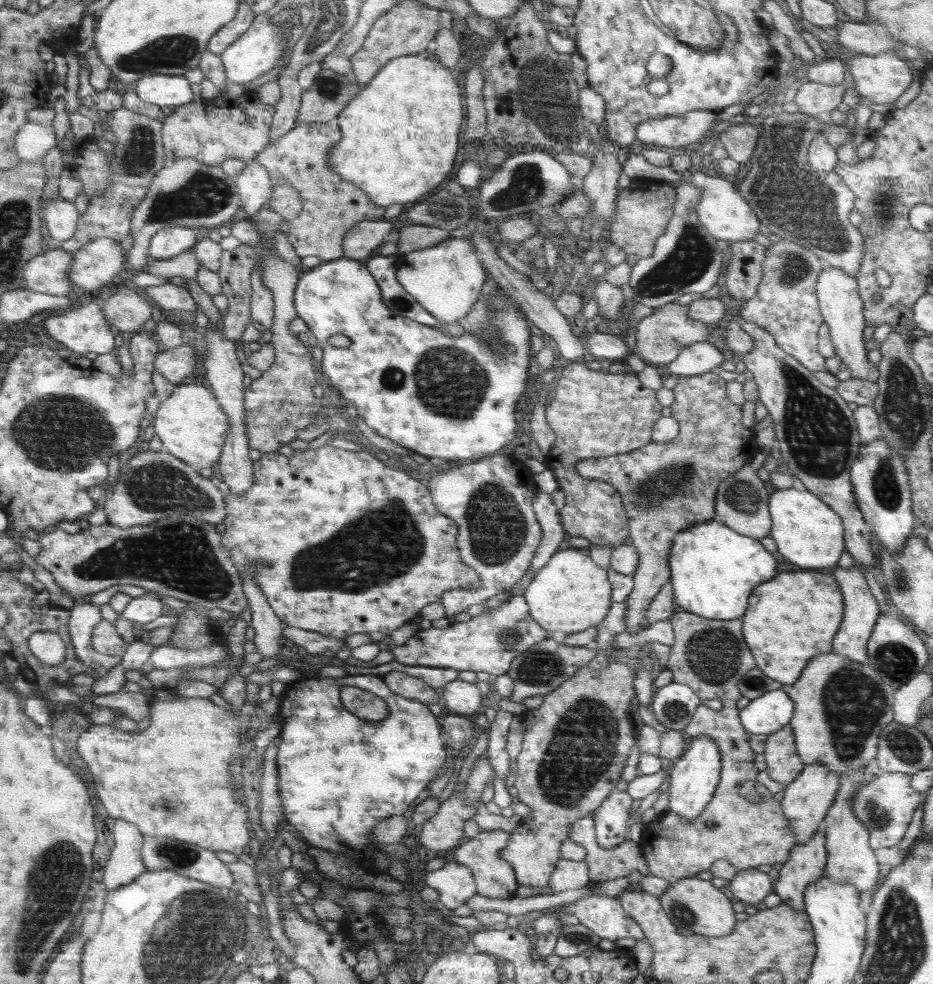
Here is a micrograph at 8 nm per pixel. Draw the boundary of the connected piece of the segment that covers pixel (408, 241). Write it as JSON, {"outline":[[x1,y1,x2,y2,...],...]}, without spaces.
{"outline":[[411,224,401,228,400,238,397,242,398,252,405,255,415,250,432,246,434,243,438,244,455,234,436,227]]}

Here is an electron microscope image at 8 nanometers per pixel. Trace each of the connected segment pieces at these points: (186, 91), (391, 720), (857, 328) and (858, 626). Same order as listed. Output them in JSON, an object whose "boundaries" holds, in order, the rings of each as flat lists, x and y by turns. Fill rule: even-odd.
{"boundaries":[[[155,74,144,77,133,84,132,90,140,100,160,107,180,107,189,105,194,100,190,82,184,75]],[[347,674,339,679,311,676,290,682,282,692,278,709,281,742,275,759,279,774,278,794,286,821,308,847,345,854,354,864,374,874,383,874,376,871,374,860,387,856,387,874,410,886,409,860,397,859,383,847,372,844,370,834,380,820,392,814,402,815,412,808,410,802,418,798,444,764,446,748,440,724,430,714,428,705,391,691,383,677],[343,686,364,688,382,698,389,708,386,720,368,724,352,716,342,706,340,688],[306,804,308,818,314,824,306,820]],[[826,265,817,278,817,300,820,302,824,324,829,326,829,336,834,346,835,356,852,371,851,378,877,383,879,373,877,366,870,363,864,342,865,316,863,315,863,300,858,292,856,277,846,274,840,267]],[[834,565,834,578,842,582,842,594,846,594,846,622,842,622,842,630,838,630,838,638,834,638,834,652,851,658,856,662,868,665,867,642,880,618,881,610,876,598,870,593,862,571,845,569]]]}

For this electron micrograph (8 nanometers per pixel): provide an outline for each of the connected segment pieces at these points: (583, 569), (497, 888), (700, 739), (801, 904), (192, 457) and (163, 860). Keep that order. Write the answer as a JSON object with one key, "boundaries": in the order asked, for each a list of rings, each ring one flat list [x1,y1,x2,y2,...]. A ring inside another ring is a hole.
{"boundaries":[[[580,549,559,550,550,557,544,568,534,576,523,593,530,618,544,630,574,634,591,626,596,626,610,608,610,581,608,570,598,566,589,556,584,556]],[[474,829,468,840,450,853,450,859,469,866,473,872,474,882,478,886,478,894,490,898,510,898,516,896,518,887,516,871,513,866,500,856,502,849,509,845,509,832,504,830,481,831]],[[707,734,694,736,687,752,676,759,672,765,668,811,672,811,686,821,696,821,702,815,702,811,709,806,709,802,720,784,721,753,718,745]],[[822,829,810,842,795,845,789,860,782,863,774,893,794,910,805,910,806,890,812,882,818,882,825,875,828,861,825,842,826,834]],[[178,384,170,398,160,402,160,407,151,417,154,418,154,432,160,438,163,450,198,471,212,468,212,462,216,464,219,461,230,429,230,419,226,418,226,413,214,396,208,392,206,384]],[[142,834,144,845,141,849,141,857,144,861,146,872,154,870,170,870,186,878,194,878,204,883,210,883,212,886,222,886,223,889,230,889,234,886,230,870,222,860,216,858,215,852,210,852,202,846,194,845,190,842,167,837,150,837,148,834]]]}

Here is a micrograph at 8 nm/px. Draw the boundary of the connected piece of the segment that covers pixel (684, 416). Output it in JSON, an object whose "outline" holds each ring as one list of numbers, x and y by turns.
{"outline":[[717,371,706,372,690,377,677,378,678,384,672,389,674,403,670,404,672,418,679,424,679,433,667,443,654,442,641,446,632,452,602,458,591,458,580,462,578,474,584,478,598,478,612,483,624,500,626,514,629,515,632,545,637,547,640,565,633,574,633,589,622,604,626,606,626,623,628,632,642,632,650,626,648,608,661,588,669,582,672,571,669,567,669,556,672,552,676,535,692,524,710,520,714,514,714,496,716,488,722,481,734,477,750,458,740,458,752,446,752,429,742,426,742,408,733,404,726,394,726,382]]}

